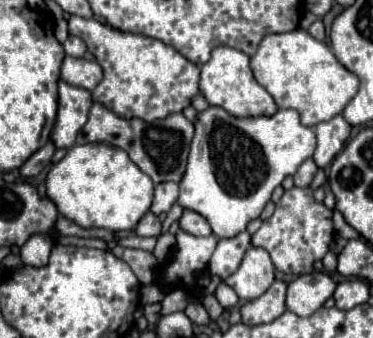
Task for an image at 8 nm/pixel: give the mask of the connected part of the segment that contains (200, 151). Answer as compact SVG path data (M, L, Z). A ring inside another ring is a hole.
M209 107L199 113L199 121L195 123L195 137L189 151L187 171L179 183L179 205L183 209L193 209L201 213L217 239L231 239L243 233L249 221L257 219L271 199L271 193L287 175L295 175L297 167L313 156L316 147L316 135L311 127L301 125L297 111L279 109L273 117L257 117L257 119L237 119L231 117L221 107Z

